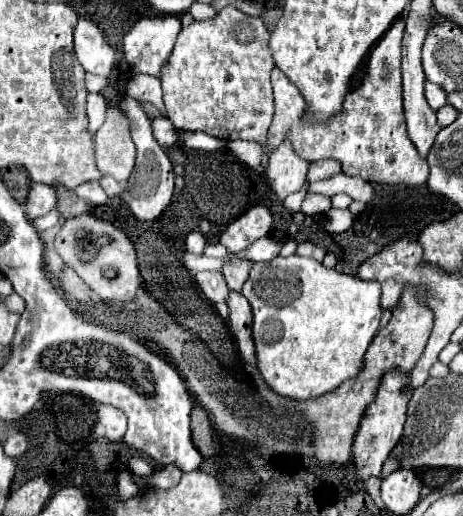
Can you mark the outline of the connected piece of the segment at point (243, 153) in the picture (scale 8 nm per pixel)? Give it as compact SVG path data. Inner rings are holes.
M397 18L393 26L383 34L369 54L367 74L363 82L345 94L341 114L335 114L329 122L307 122L307 102L289 82L289 78L273 68L271 82L275 94L275 116L267 134L265 146L259 142L233 140L227 148L249 168L259 168L263 156L269 156L283 140L289 138L293 150L307 162L321 158L335 158L341 162L347 176L361 176L367 182L379 184L407 184L419 186L427 182L429 166L427 160L417 154L411 138L407 136L405 116L403 116L403 96L401 96L401 40L403 40L405 20Z

